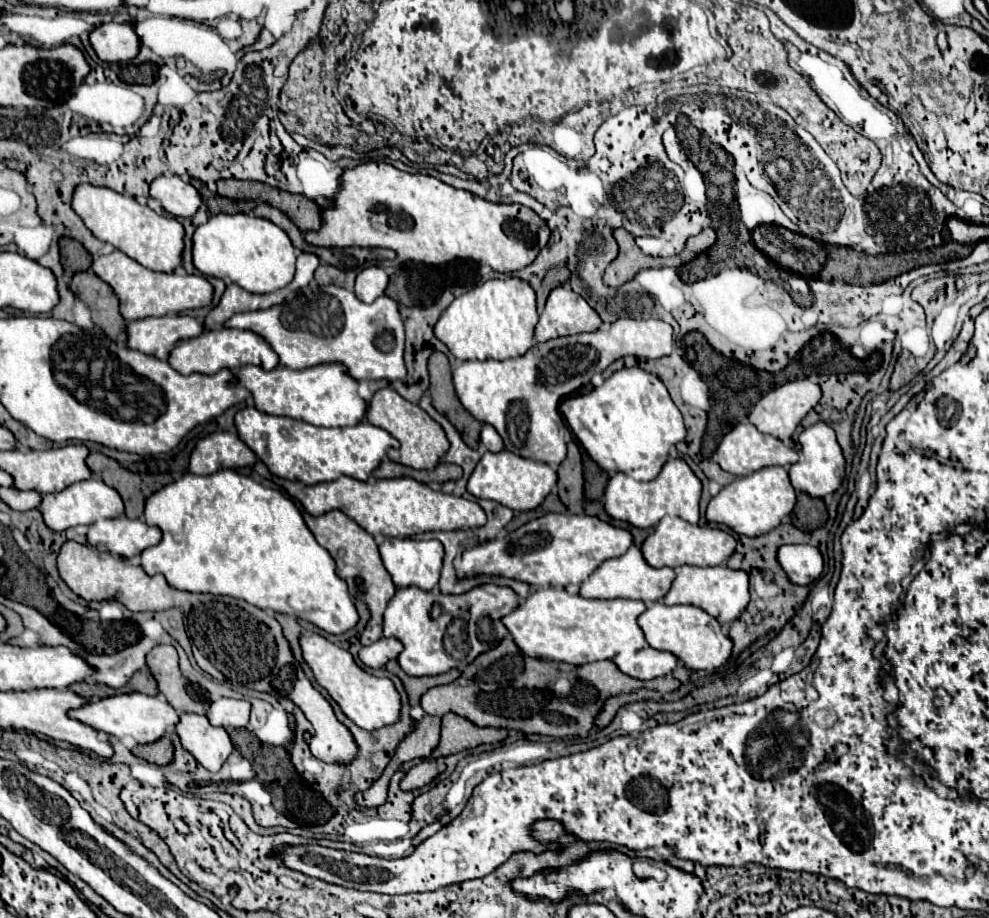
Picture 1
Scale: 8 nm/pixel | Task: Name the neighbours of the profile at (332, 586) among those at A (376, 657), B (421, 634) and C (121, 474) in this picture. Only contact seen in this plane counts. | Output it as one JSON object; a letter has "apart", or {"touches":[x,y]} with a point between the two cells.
{"A":"apart","B":"apart","C":{"touches":[152,494]}}

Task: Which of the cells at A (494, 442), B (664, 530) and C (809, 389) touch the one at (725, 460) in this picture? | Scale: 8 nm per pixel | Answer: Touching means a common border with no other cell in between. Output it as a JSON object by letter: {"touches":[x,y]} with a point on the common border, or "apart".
{"A":"apart","B":"apart","C":{"touches":[767,433]}}

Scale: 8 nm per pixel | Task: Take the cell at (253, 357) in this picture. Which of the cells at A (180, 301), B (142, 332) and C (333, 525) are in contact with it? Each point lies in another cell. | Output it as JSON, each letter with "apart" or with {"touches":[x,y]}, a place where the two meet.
{"A":"apart","B":{"touches":[184,340]},"C":"apart"}

